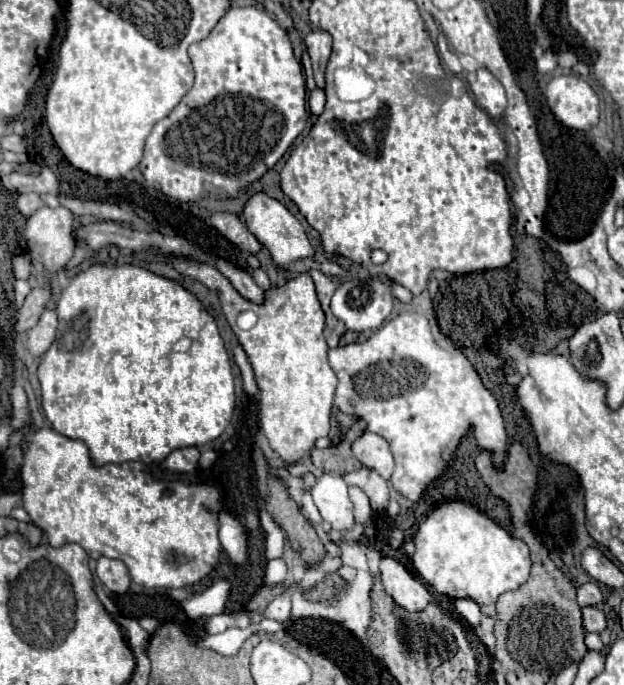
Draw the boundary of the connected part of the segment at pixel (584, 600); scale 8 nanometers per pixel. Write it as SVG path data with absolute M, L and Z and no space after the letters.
M586 582L578 588L578 604L580 606L596 606L602 602L602 592L594 582Z

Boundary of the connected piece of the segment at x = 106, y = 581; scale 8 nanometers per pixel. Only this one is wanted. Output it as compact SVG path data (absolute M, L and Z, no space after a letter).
M100 558L98 568L96 568L96 576L106 588L110 588L116 594L126 594L130 588L130 574L128 574L124 562Z

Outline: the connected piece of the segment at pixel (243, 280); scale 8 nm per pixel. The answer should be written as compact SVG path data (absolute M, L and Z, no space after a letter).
M216 260L216 268L232 282L232 286L238 290L238 294L254 304L262 304L264 302L264 290L260 286L256 286L256 282L252 280L252 276L236 266L232 266L226 260Z

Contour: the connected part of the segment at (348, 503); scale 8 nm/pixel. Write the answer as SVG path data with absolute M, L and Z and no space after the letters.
M322 474L312 488L312 498L320 516L330 522L332 528L350 530L354 526L356 520L348 486L338 474Z

